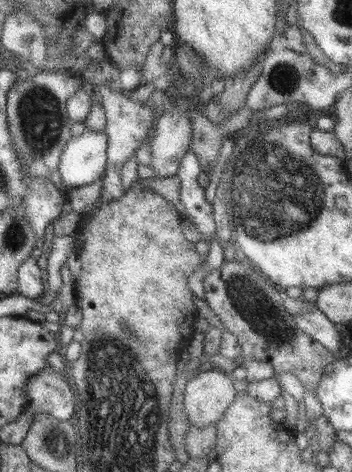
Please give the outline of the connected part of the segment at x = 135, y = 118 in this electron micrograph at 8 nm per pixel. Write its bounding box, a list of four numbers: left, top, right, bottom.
[91,86,154,210]

